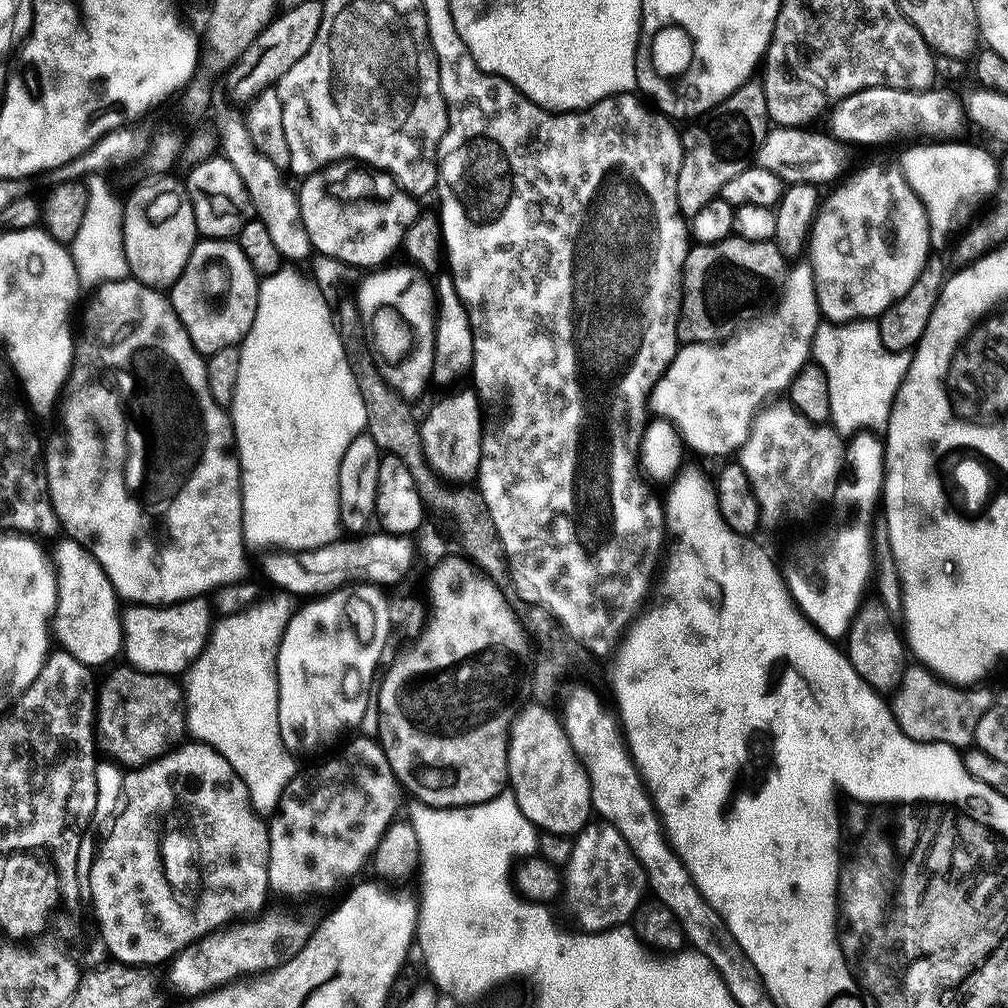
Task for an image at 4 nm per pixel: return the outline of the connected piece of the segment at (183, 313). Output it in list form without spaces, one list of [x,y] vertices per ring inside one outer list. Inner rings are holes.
[[[197,239],[186,262],[186,270],[182,270],[182,274],[172,283],[170,299],[186,334],[190,334],[190,342],[194,342],[201,356],[207,358],[218,350],[237,347],[243,341],[244,335],[252,331],[255,311],[258,310],[259,286],[260,280],[255,270],[250,266],[250,262],[246,262],[246,254],[242,254],[235,239]]]

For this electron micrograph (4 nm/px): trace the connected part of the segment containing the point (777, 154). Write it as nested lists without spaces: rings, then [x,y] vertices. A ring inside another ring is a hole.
[[[776,126],[764,137],[759,137],[754,148],[755,167],[770,170],[770,174],[778,174],[778,178],[785,185],[814,184],[823,186],[828,184],[838,175],[848,160],[849,149],[831,135],[820,132],[806,132],[805,127],[786,128]]]

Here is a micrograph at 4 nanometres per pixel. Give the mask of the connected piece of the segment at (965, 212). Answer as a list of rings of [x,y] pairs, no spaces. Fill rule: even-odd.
[[[918,144],[901,154],[898,167],[926,210],[930,242],[936,250],[969,227],[971,216],[995,194],[996,184],[1001,183],[997,157],[972,144]]]

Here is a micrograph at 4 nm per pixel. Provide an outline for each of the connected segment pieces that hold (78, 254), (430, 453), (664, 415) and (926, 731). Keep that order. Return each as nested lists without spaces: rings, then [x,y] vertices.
[[[103,173],[90,174],[85,177],[88,187],[86,215],[82,218],[81,229],[72,239],[69,252],[75,262],[80,285],[83,289],[94,290],[104,283],[119,280],[129,275],[125,262],[125,248],[121,236],[123,205],[108,202],[104,192],[110,188],[108,179]]]
[[[472,386],[460,388],[432,404],[432,409],[420,420],[420,437],[424,453],[437,475],[450,482],[468,482],[480,470],[482,431],[480,432],[480,407],[482,401]]]
[[[806,258],[797,259],[789,267],[784,289],[772,313],[718,344],[681,345],[671,364],[653,386],[648,397],[648,408],[655,417],[667,420],[676,427],[687,449],[690,447],[706,456],[733,455],[745,444],[761,408],[777,397],[774,395],[785,393],[793,378],[809,363],[813,334],[821,322],[812,264]]]
[[[916,662],[905,667],[900,684],[890,698],[890,707],[902,734],[923,744],[949,744],[964,750],[976,739],[978,722],[990,710],[994,692],[984,686],[957,686],[941,680],[923,664]]]

